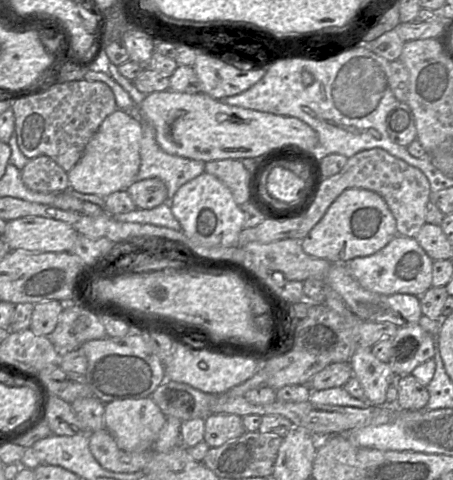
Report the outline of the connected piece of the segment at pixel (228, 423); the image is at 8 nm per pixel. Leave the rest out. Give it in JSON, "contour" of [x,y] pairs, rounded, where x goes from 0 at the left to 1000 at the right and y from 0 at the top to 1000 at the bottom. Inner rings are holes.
{"contour":[[[466,863],[453,871],[448,919],[464,933],[483,931],[541,900],[534,869],[519,863]]]}

